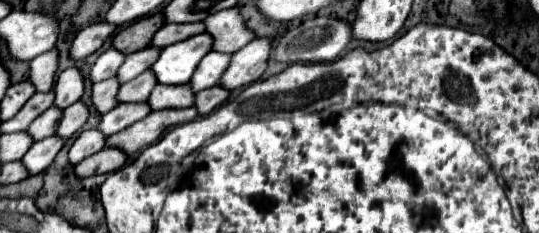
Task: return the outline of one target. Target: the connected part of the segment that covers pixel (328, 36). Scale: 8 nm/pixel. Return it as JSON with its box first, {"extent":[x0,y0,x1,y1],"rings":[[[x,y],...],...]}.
{"extent":[270,16,352,64],"rings":[[[328,16],[306,18],[300,26],[292,28],[288,34],[284,34],[282,38],[276,40],[276,44],[272,48],[274,52],[270,54],[270,58],[274,58],[274,62],[286,62],[286,64],[296,64],[296,62],[304,62],[304,64],[332,62],[352,42],[350,40],[350,30],[352,30],[352,26],[346,20],[328,18]]]}

